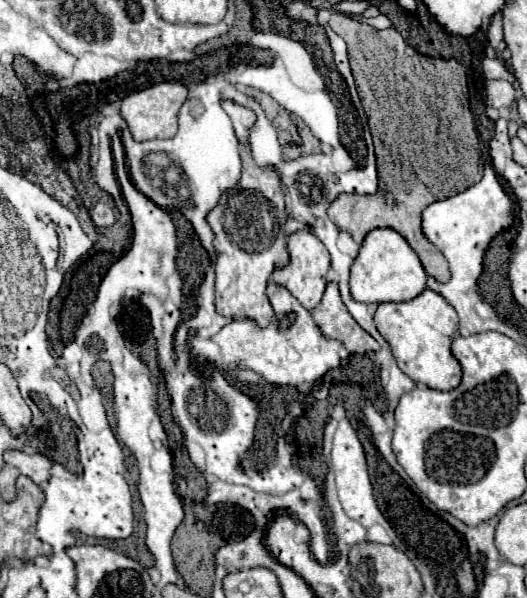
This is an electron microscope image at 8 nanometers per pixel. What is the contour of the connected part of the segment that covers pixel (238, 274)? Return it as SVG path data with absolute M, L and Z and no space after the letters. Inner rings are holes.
M222 99L224 111L234 123L236 137L244 149L242 157L242 177L236 187L222 193L218 205L206 215L208 225L214 231L214 247L218 253L216 259L216 311L224 317L242 319L250 317L260 327L266 327L272 317L272 305L266 297L266 283L276 265L284 267L288 263L286 235L282 233L282 223L286 223L284 209L284 191L282 179L274 165L260 167L250 151L250 129L256 123L254 111L244 105L238 105L230 99Z

